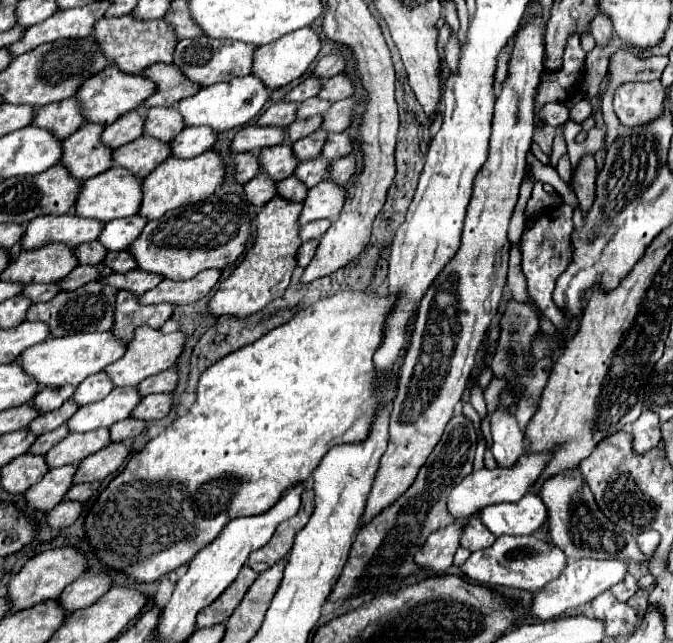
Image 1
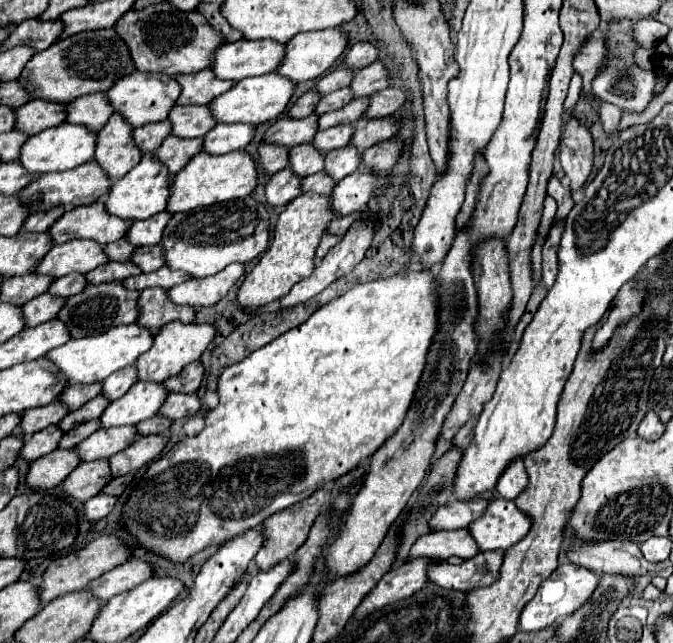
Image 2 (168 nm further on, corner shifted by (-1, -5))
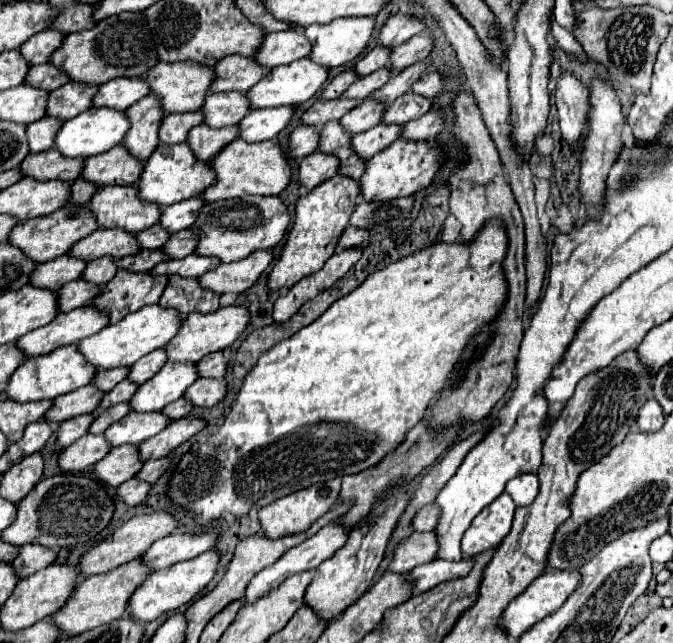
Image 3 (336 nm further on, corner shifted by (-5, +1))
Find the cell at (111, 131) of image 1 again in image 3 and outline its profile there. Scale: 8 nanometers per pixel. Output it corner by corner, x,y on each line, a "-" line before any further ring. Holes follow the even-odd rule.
184,112
184,114
168,114
160,122
160,142
164,144
182,144
186,140
188,128
202,124
200,112

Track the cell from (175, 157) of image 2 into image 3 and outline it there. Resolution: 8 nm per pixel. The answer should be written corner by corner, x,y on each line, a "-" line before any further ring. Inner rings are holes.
200,124
188,132
186,144
194,152
196,160
208,162
216,152
220,152
220,148
224,148
226,144
236,140
236,136
238,136
236,126
216,130
216,128
208,128
206,124

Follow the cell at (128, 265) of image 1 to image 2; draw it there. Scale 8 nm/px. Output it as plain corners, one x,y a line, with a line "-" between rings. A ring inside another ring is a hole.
156,244
156,246
140,246
134,252
132,262
136,266
140,266
142,272
152,272
152,270
162,268
164,266
164,254
160,250
160,244

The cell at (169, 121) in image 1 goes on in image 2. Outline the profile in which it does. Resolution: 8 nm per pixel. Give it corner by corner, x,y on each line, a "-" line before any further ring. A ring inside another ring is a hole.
174,106
168,120
172,122
172,134
180,138
204,136
218,124
208,106

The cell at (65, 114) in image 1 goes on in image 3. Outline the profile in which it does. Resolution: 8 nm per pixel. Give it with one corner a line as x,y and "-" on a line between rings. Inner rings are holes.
116,78
106,84
102,84
92,98
94,108
114,108
118,112
124,112
130,104
138,102
148,94
148,86
144,86
142,78
128,80
128,78

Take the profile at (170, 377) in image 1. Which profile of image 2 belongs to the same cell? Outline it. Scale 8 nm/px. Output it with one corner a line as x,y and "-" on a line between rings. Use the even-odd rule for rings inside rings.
192,362
180,372
180,376
172,376
164,384
172,392
196,392
202,384
202,378
204,378
202,362

